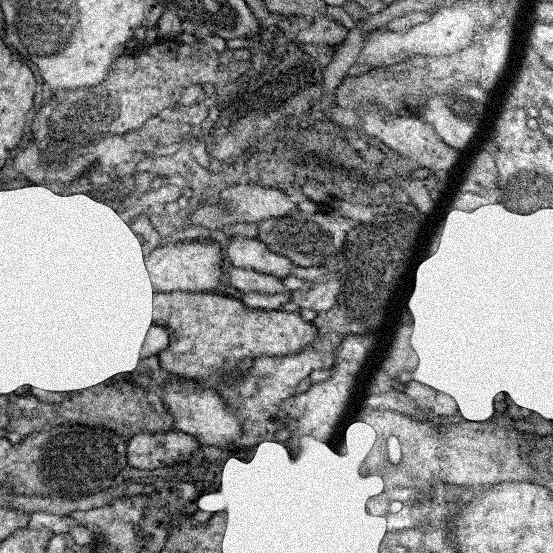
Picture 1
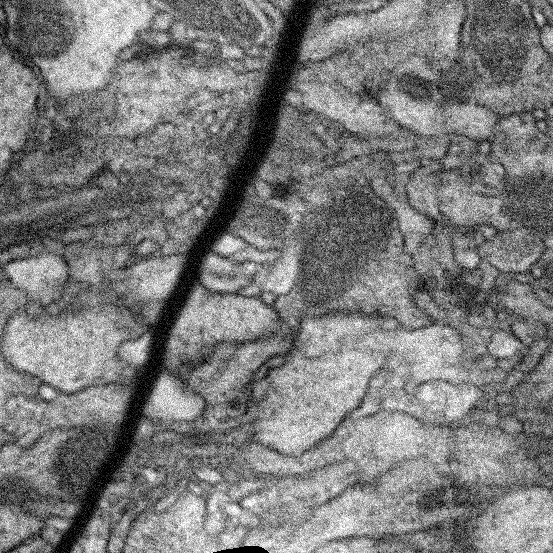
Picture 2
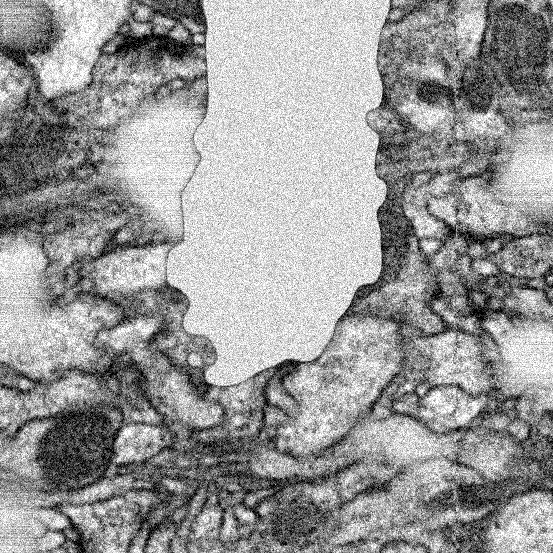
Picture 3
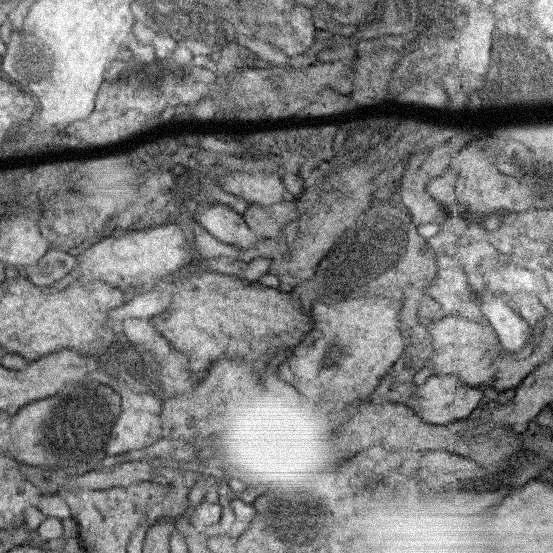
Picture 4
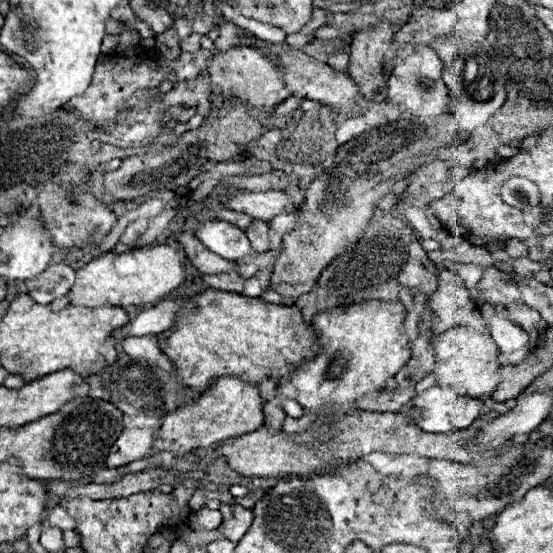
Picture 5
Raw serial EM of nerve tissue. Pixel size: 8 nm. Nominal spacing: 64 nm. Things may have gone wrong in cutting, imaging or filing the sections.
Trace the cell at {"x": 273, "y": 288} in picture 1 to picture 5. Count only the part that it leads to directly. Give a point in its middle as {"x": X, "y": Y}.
{"x": 207, "y": 263}

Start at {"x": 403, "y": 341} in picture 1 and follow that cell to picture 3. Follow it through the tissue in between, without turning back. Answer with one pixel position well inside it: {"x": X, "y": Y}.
{"x": 454, "y": 358}

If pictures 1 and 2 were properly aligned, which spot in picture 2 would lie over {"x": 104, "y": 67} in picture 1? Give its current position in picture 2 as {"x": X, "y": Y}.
{"x": 110, "y": 70}

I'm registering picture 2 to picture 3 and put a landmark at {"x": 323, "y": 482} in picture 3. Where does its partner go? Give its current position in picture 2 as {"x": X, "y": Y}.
{"x": 310, "y": 476}

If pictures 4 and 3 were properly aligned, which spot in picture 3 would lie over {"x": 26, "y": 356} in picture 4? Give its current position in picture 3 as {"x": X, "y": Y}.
{"x": 28, "y": 376}

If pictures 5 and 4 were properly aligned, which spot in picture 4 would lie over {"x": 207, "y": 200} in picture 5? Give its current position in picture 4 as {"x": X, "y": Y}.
{"x": 205, "y": 180}

